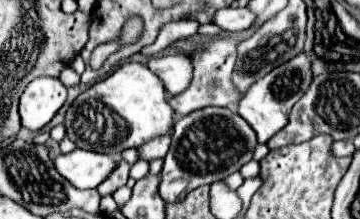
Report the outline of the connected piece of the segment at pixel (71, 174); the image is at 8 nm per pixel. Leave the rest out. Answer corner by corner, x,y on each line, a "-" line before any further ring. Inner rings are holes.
75,148
69,154
59,154
53,158
53,162
57,172
75,188
97,188
117,166
113,156
81,148

